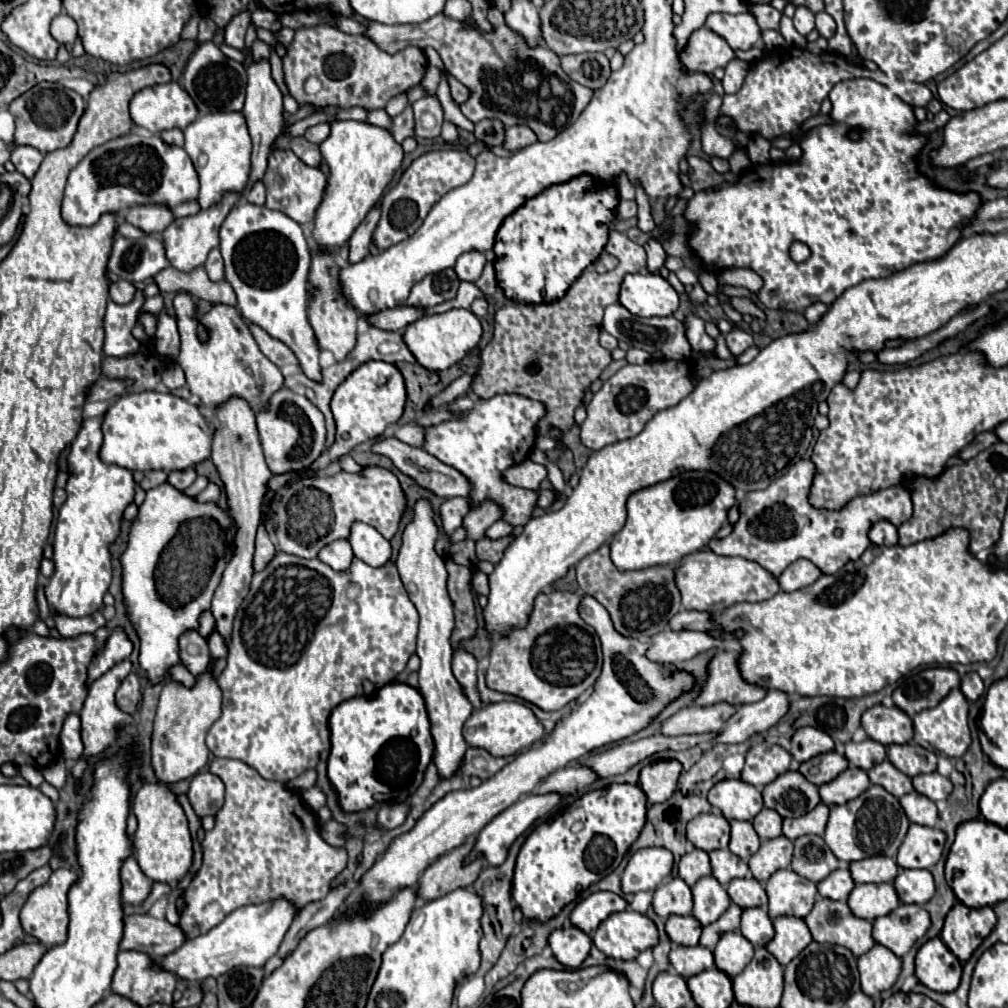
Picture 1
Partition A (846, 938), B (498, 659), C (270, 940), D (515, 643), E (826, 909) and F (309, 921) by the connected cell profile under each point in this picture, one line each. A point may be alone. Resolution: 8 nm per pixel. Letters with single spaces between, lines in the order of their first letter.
A E
B D
C
F

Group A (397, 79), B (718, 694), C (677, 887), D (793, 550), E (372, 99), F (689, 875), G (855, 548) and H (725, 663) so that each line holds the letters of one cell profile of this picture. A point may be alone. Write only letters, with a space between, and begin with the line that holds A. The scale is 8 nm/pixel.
A E
B H
C
D G
F

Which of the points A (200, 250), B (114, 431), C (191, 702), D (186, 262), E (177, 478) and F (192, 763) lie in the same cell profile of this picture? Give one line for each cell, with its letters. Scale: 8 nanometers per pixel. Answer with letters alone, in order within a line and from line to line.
A D
B
C F
E

